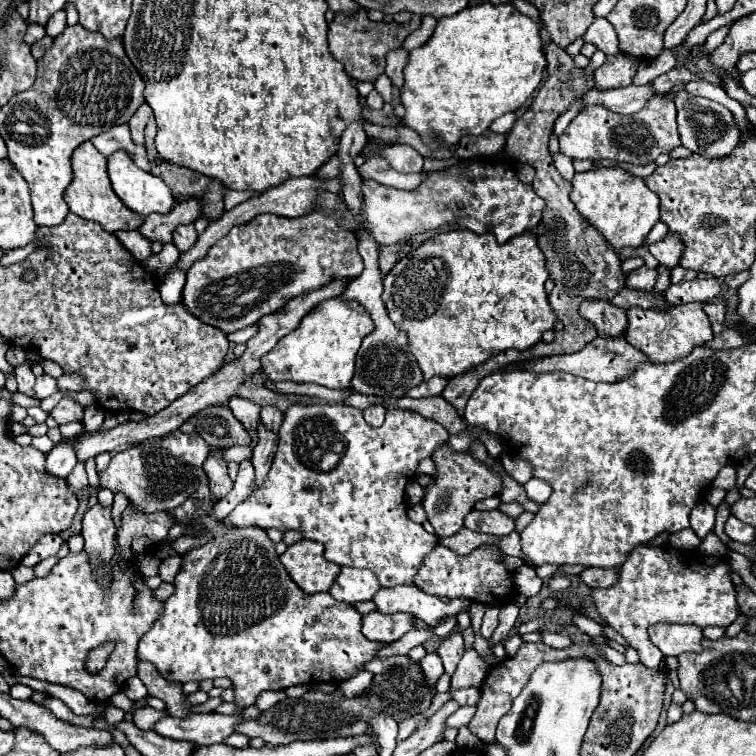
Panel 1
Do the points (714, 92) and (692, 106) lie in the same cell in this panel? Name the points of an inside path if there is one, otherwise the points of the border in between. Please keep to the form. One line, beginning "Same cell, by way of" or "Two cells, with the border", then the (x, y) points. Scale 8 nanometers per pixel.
Two cells, with the border (685, 86), (686, 91), (691, 95), (711, 99), (730, 109), (741, 130), (740, 141)

